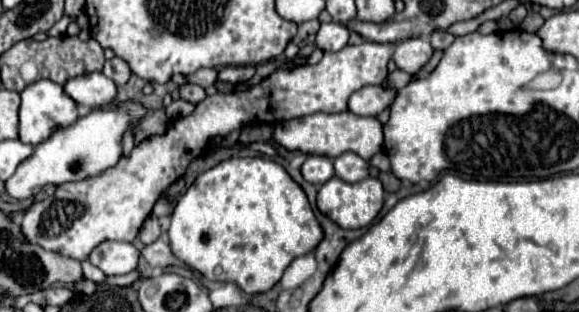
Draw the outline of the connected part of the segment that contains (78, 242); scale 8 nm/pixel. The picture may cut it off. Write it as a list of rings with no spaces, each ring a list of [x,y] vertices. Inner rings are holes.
[[[363,41],[359,45],[347,45],[341,51],[325,53],[323,59],[317,65],[301,65],[293,67],[289,71],[275,71],[267,79],[263,79],[259,85],[253,85],[251,89],[243,93],[217,93],[213,97],[205,97],[201,103],[197,103],[195,111],[187,117],[179,117],[177,121],[171,121],[165,135],[151,135],[143,139],[139,145],[131,149],[129,155],[121,155],[115,167],[105,169],[99,173],[99,177],[85,177],[83,181],[69,181],[67,185],[59,185],[55,193],[43,201],[37,201],[31,205],[31,209],[23,215],[21,229],[25,237],[33,243],[39,243],[43,249],[57,251],[65,257],[73,257],[77,261],[87,259],[93,247],[97,247],[105,239],[115,241],[127,241],[131,243],[143,221],[149,217],[153,205],[157,199],[173,185],[179,177],[185,175],[187,167],[211,145],[213,137],[225,137],[231,131],[237,131],[249,123],[255,121],[289,121],[295,117],[305,117],[311,113],[341,113],[345,111],[345,103],[351,97],[351,93],[359,91],[363,85],[381,85],[387,79],[387,63],[393,55],[391,43],[373,43]]]

